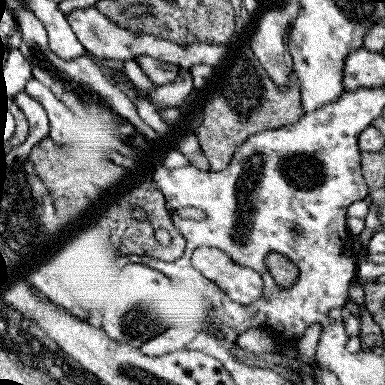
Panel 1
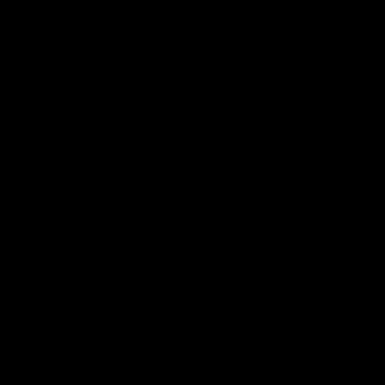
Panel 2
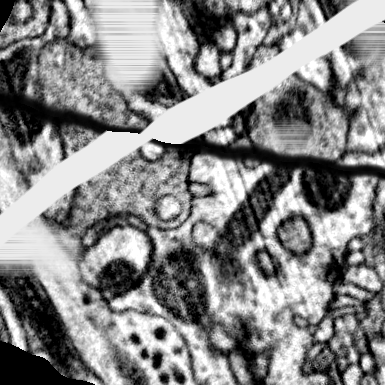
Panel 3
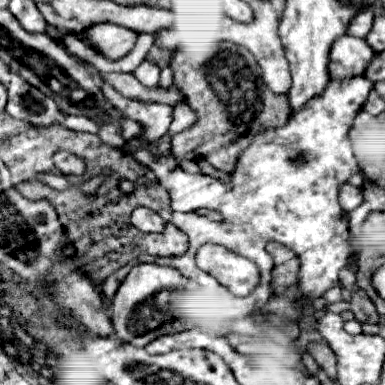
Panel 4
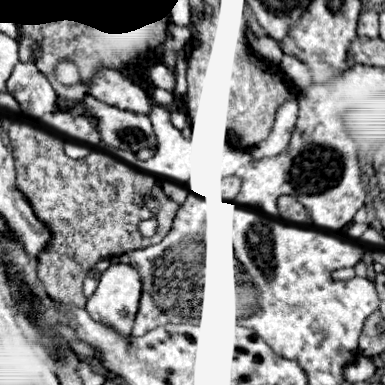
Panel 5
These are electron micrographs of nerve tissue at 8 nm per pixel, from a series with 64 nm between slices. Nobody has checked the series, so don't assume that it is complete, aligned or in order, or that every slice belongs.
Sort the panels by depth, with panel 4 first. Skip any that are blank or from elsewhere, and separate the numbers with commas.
4, 1, 3, 5

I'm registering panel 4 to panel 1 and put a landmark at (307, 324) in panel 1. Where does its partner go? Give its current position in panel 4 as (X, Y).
(307, 306)

